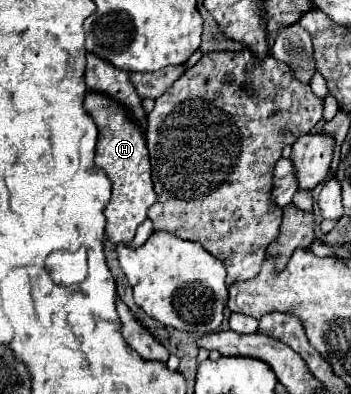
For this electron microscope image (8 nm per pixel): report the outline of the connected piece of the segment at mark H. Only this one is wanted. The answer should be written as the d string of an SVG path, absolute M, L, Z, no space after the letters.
M89 90L85 94L85 108L99 128L95 166L105 170L105 174L113 182L111 202L105 208L105 218L107 218L105 234L107 234L107 240L113 244L119 244L119 242L129 244L135 236L137 226L147 218L147 208L157 198L153 192L153 182L151 182L151 164L149 164L145 134L141 126L137 126L129 110L107 94Z

